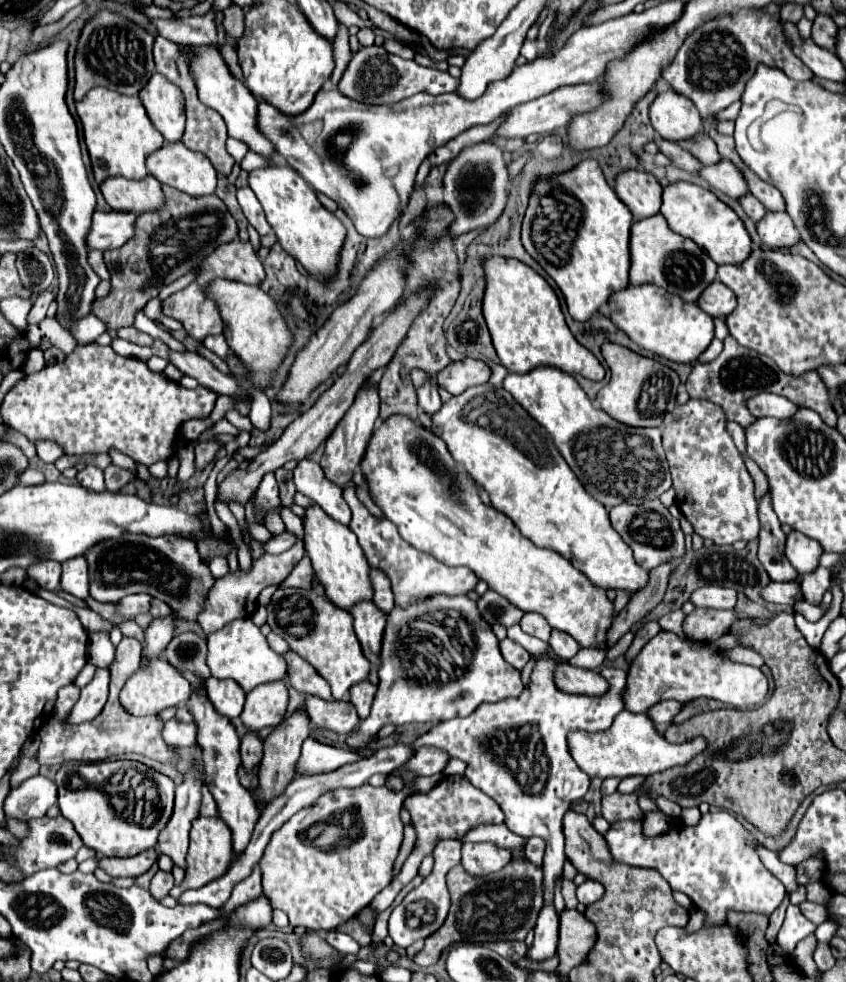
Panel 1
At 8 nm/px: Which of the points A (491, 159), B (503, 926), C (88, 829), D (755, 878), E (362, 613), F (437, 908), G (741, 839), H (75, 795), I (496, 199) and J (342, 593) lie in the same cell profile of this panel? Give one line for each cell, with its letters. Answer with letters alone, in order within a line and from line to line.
A I
B
C H
D G
E
F
J

